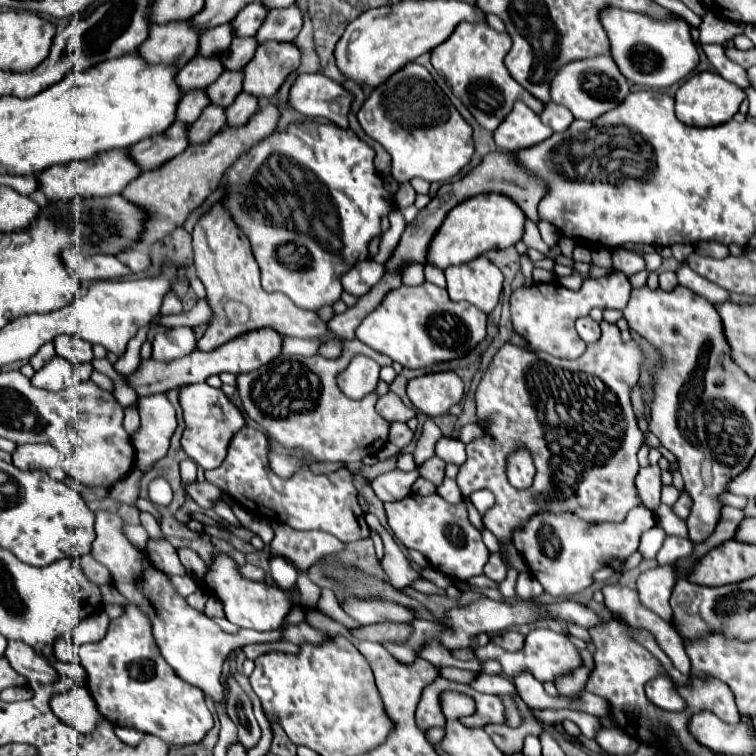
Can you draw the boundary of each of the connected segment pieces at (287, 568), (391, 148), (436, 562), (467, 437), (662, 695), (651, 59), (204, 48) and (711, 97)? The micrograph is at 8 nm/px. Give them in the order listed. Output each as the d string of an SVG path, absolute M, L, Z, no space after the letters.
M275 556L271 562L271 576L279 588L291 588L297 580L297 570L285 560L285 556Z
M417 62L407 64L387 84L375 88L361 106L357 120L365 134L391 154L391 174L399 182L409 182L415 176L427 182L445 182L467 166L473 156L473 128L435 84L429 70Z
M411 492L403 500L385 504L385 512L395 538L403 546L419 550L431 562L431 566L439 568L441 572L445 570L447 576L457 580L483 574L483 566L489 556L487 546L481 540L481 532L469 522L463 502L451 506L439 494L419 496Z
M467 424L461 428L461 442L465 442L465 444L469 444L471 440L481 438L481 436L483 436L483 430L477 424Z
M659 676L651 682L647 682L645 684L645 694L655 706L659 706L663 710L683 710L685 708L683 698L679 698L673 682L667 676Z
M605 8L601 12L603 28L607 28L611 40L613 60L627 80L647 88L667 88L685 78L697 64L697 46L691 40L689 24L683 18L651 20L637 12L625 12L619 8Z
M221 24L217 28L211 28L201 34L197 56L221 56L229 48L231 40L233 40L231 24Z
M699 72L691 76L675 94L675 116L687 124L687 126L719 126L723 122L729 122L735 112L739 110L739 104L745 100L745 92L721 78L715 72Z

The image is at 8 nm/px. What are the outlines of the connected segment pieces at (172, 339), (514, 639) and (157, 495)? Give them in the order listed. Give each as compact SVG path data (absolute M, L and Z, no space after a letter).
M173 326L153 338L153 360L171 362L195 350L195 330L191 326Z
M515 630L495 634L495 636L491 636L491 640L495 644L499 644L501 648L505 648L505 650L519 650L523 646L523 636L519 632L515 632Z
M154 479L148 486L150 500L159 505L167 506L173 498L172 489L165 479Z

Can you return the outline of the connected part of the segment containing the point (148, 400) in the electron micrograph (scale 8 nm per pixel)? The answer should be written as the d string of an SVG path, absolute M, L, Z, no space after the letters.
M163 392L139 398L139 416L141 426L133 434L135 462L139 468L149 468L169 450L169 440L177 428L176 411Z

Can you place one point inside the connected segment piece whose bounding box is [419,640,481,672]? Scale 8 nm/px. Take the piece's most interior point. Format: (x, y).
(434, 652)

